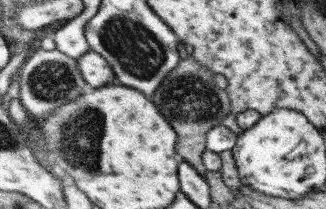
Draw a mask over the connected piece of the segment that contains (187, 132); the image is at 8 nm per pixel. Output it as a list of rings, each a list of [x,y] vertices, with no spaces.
[[[189,56],[181,60],[179,66],[169,72],[161,86],[154,94],[152,101],[167,114],[167,120],[179,132],[179,154],[185,158],[207,180],[208,171],[203,161],[204,153],[208,150],[208,133],[223,124],[223,118],[231,114],[231,100],[226,89],[218,88],[213,81],[209,68],[201,66],[195,58]]]

